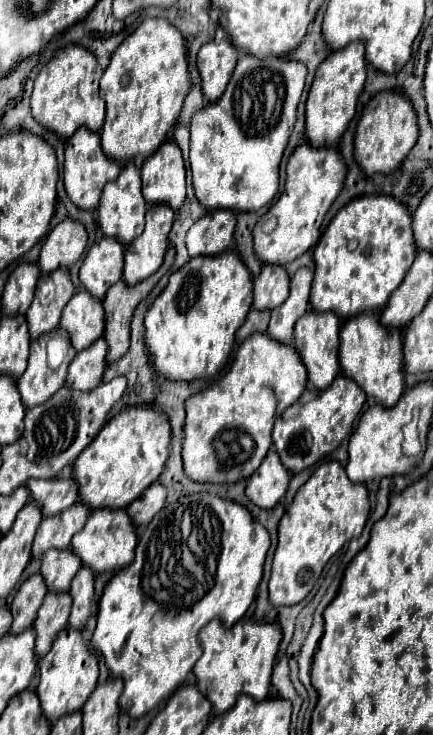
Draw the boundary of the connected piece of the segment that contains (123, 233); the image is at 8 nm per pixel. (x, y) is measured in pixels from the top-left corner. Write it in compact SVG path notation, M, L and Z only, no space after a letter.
M128 161L118 179L108 183L102 191L102 199L100 199L100 207L98 207L98 225L102 229L102 233L106 237L114 237L120 239L120 243L128 245L132 243L132 239L136 239L142 231L144 231L144 213L146 213L146 201L142 197L140 191L142 183L140 183L140 171L136 169L136 165L132 161Z

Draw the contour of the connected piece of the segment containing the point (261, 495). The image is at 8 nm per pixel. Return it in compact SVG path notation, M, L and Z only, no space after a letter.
M270 451L262 465L250 475L246 485L248 499L260 509L272 509L286 493L290 481L288 469L280 463L276 451Z

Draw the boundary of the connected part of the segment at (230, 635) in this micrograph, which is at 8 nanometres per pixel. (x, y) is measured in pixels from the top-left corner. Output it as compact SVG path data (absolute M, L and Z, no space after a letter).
M212 619L200 629L202 657L194 665L196 685L200 693L212 703L214 715L220 715L234 707L240 695L250 695L256 701L264 701L270 691L270 677L274 657L282 641L282 629L278 623L256 623L240 619L234 627L222 627L220 619Z

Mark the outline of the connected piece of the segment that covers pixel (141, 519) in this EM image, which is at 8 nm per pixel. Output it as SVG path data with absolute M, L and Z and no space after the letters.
M156 481L148 487L148 491L144 491L144 495L140 499L130 503L126 511L128 511L134 527L144 527L164 507L164 503L166 503L166 487L162 487Z

